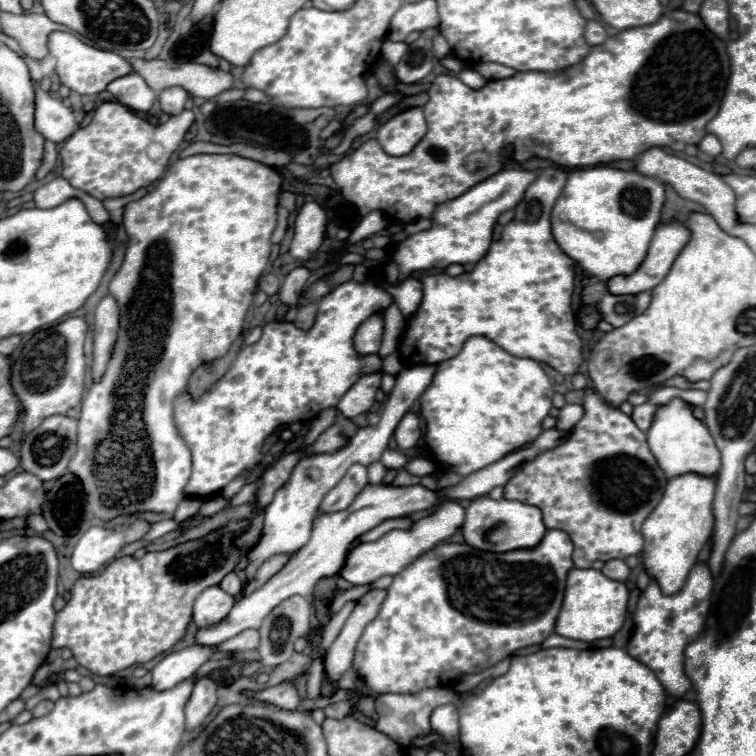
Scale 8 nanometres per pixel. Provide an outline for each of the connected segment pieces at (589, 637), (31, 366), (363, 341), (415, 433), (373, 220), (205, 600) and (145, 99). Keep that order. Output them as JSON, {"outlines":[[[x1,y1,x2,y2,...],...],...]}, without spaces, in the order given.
{"outlines":[[[572,569,568,573,564,603,556,621,556,633,580,641,596,641,612,637,624,623,628,611,628,587,620,581,608,579,596,569]],[[70,317,50,329,42,329,24,343,18,359,12,365,12,389,22,405,22,439,28,431,34,431,46,417,66,415,68,409,74,409,82,401,84,393,84,375,86,375,86,357,84,357,84,339,88,325,80,317]],[[372,315,368,321,364,321,356,335,354,335,354,349,358,355,372,355,378,353,380,349,380,341,382,341,382,333,384,333,384,321,382,315]],[[406,413,406,415,402,417,402,421,398,423,396,431,394,431,394,439,396,439,398,449,402,449,402,451,412,449,412,447,418,443,420,433,422,433,422,431,420,431,420,419,418,419,418,415]],[[372,211,372,213,368,213,368,215,358,223,358,227,350,233,350,243,356,243,356,241,366,239,366,237,370,237,370,235,376,235,376,233,380,233,384,227,386,227,386,217,384,217,384,213,382,213,382,211]],[[208,587,194,601,194,623,198,625,198,629,212,627,220,623,232,607,234,607,232,595,228,595,220,587]],[[130,73,126,77,112,81,108,85,108,91,118,103,140,113,148,113,156,101,156,91,152,91,146,85,146,81,136,73]]]}

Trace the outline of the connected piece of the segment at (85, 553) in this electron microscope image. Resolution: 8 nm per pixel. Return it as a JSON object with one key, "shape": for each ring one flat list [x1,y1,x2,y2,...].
{"shape":[[136,521,130,527,116,527,116,529,104,529,104,527,90,527,82,539,74,545,70,563,76,571,82,575,96,573,104,563,116,557,116,553,126,545,142,539,142,535,148,531,150,523]]}

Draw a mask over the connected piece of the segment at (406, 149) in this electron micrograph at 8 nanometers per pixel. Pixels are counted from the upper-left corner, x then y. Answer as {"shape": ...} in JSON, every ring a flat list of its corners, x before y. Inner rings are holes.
{"shape":[[420,107,408,109,378,129,378,143,388,155,408,155,426,135,426,119]]}

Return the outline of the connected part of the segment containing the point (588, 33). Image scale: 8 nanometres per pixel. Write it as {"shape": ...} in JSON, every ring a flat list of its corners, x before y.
{"shape":[[588,21,584,37,586,37,588,45,600,45,606,39,606,29,602,27,600,21]]}

